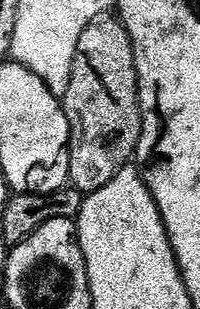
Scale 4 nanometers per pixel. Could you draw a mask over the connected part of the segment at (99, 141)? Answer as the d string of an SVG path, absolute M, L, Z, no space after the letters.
M100 17L94 19L81 33L75 50L73 61L73 73L69 77L69 89L61 97L63 112L67 114L67 120L71 126L71 141L69 144L69 183L77 191L90 193L109 185L112 177L123 167L128 166L134 160L135 150L139 144L139 135L143 131L143 119L139 116L139 82L137 81L137 69L135 68L135 54L129 33L124 29L122 23L115 17Z

